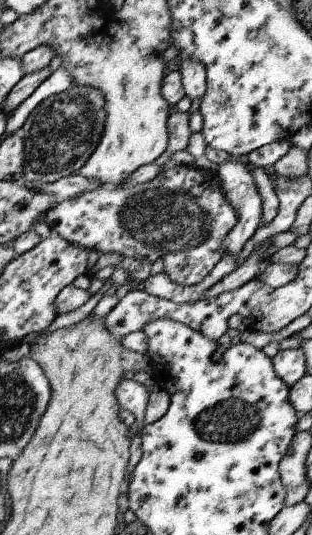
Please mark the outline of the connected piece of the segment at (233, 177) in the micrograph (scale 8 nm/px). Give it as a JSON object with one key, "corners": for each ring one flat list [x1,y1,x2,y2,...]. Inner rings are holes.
{"corners":[[231,158,218,165,220,167,216,173,221,181,220,189,238,212,237,224,225,236,226,250,230,253,228,255,233,257,238,256,258,229,263,203,245,161]]}

